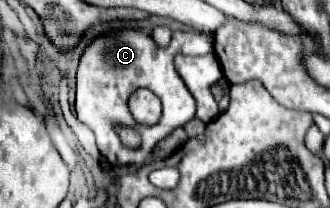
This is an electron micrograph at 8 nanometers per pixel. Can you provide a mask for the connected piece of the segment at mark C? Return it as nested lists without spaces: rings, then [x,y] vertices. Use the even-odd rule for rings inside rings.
[[[121,29],[121,31],[95,39],[85,49],[79,69],[77,69],[77,103],[75,103],[77,119],[95,133],[97,147],[111,165],[145,162],[151,149],[161,139],[165,139],[173,129],[183,127],[187,121],[191,121],[195,117],[195,99],[189,93],[189,89],[185,87],[183,79],[177,75],[175,67],[171,65],[173,55],[181,53],[179,49],[197,49],[199,55],[205,55],[205,53],[213,51],[213,37],[203,35],[203,33],[175,31],[169,47],[159,49],[145,31]],[[139,87],[151,89],[163,103],[161,121],[153,127],[137,125],[129,113],[129,107],[127,107],[129,95]],[[117,127],[131,127],[139,135],[147,135],[147,141],[137,149],[129,149],[121,143],[121,139],[117,135]]]

